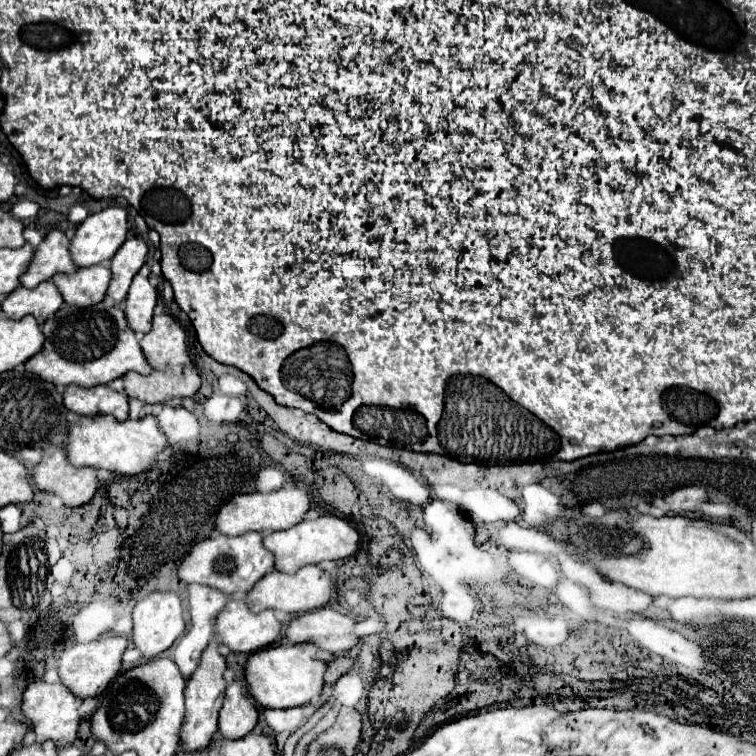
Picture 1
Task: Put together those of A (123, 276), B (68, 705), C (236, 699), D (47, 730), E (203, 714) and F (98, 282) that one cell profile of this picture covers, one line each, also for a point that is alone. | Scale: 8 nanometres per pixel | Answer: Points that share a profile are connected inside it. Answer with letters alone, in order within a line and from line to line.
A
B D
C
E
F

